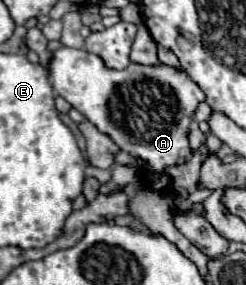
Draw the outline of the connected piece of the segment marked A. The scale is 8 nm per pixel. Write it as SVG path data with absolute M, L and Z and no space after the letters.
M61 47L53 53L49 75L57 95L67 99L101 133L109 135L121 151L145 161L145 177L153 191L171 193L171 177L165 169L191 159L189 123L197 105L205 101L201 87L183 69L165 63L129 63L125 69L109 69L101 57L85 49Z

